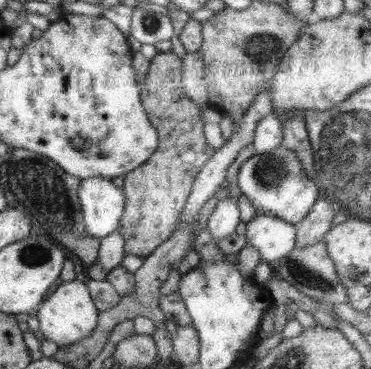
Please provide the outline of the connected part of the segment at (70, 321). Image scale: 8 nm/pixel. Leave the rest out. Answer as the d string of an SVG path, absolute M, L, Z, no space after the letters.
M73 279L68 282L59 282L45 297L38 310L40 332L43 340L51 341L59 346L76 344L90 336L96 328L100 311L96 309L87 283L82 280Z

